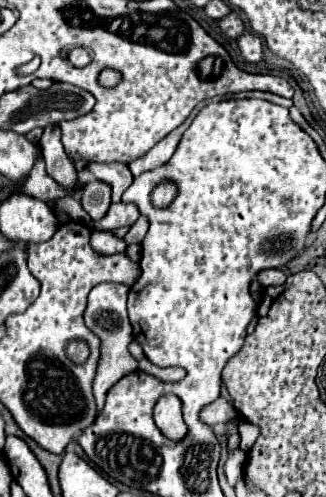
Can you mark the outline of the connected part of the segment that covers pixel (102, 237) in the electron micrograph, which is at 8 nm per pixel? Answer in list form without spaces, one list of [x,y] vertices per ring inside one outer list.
[[[96,231],[96,233],[92,233],[90,245],[100,255],[114,255],[114,253],[122,253],[126,249],[126,243],[122,239],[118,239],[118,237],[114,237],[110,231]]]

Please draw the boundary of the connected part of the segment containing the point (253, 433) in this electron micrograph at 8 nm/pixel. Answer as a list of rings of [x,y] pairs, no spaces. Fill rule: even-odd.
[[[242,419],[242,423],[238,425],[238,433],[240,433],[240,449],[242,451],[246,451],[248,453],[248,449],[252,447],[252,443],[256,441],[256,437],[258,437],[258,427],[254,427],[254,425],[250,425],[250,423],[246,423],[244,419]]]

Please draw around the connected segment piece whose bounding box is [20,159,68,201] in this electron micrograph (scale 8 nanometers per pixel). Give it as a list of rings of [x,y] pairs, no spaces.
[[[42,159],[34,165],[30,177],[24,181],[24,185],[22,185],[20,191],[28,193],[32,197],[38,197],[42,201],[46,201],[46,199],[58,199],[58,197],[68,195],[54,179],[48,177],[48,173],[44,171],[44,161]]]

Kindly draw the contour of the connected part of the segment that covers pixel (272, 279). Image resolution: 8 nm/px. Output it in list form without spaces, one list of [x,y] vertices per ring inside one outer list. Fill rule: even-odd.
[[[266,269],[266,271],[260,271],[256,279],[260,285],[268,287],[268,285],[280,285],[286,279],[286,275],[280,269]]]

